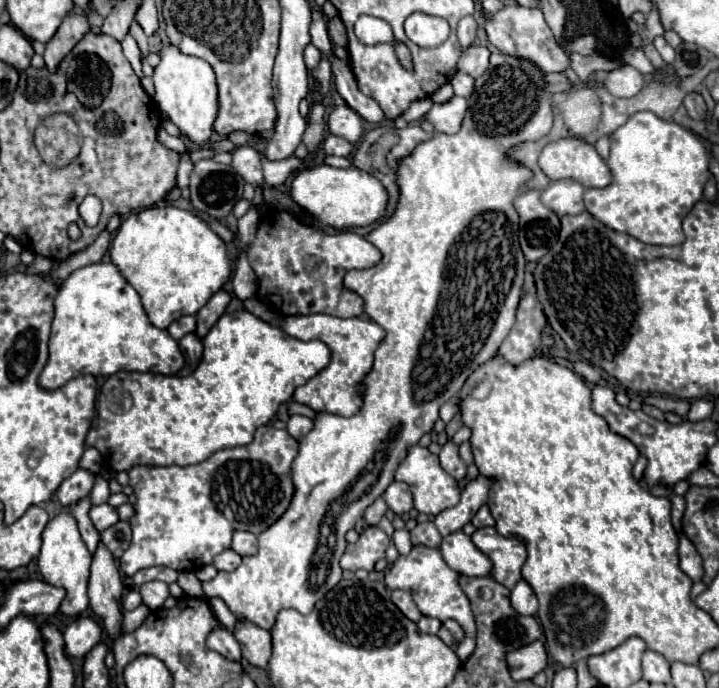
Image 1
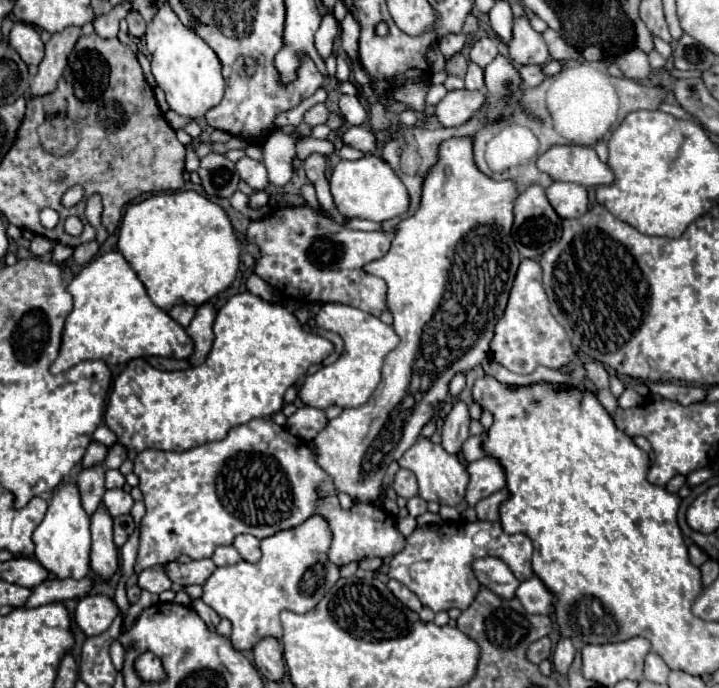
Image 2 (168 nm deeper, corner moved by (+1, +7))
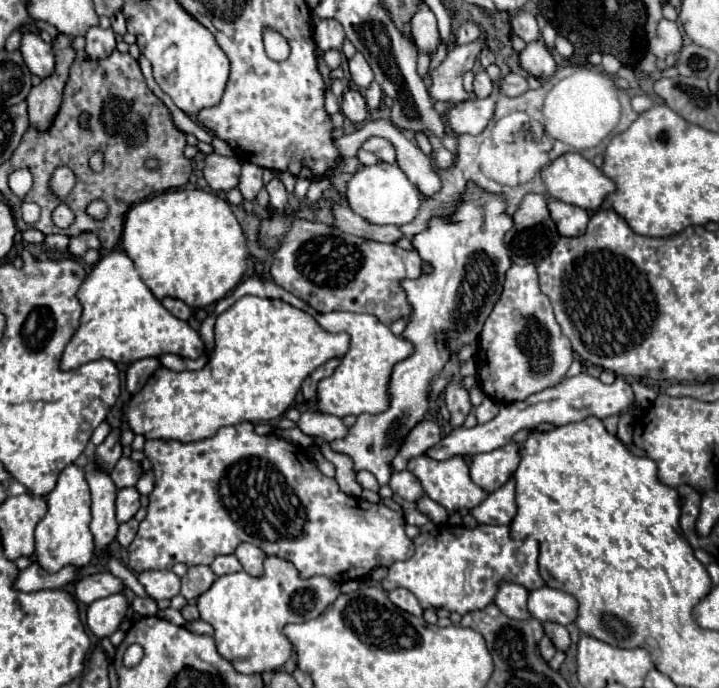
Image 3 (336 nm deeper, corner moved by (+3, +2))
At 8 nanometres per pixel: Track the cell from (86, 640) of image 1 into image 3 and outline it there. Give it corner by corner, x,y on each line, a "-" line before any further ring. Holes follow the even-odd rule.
111,594
107,598
95,600
87,608
87,626
95,636
107,638
119,628
121,620
127,616
127,610
129,602
125,594

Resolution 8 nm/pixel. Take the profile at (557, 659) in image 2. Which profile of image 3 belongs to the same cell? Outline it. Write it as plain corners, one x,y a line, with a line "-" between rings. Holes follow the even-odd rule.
543,622
543,628
545,628
545,634
555,642
557,650
567,650
569,648
569,632
565,626
557,624
557,622

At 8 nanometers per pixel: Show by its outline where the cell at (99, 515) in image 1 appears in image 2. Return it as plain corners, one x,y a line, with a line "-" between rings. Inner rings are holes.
111,489
111,491
105,491
105,495
103,495
103,505
107,507
111,517
119,517
119,515
129,513
133,503
135,501
131,499
131,495
121,489

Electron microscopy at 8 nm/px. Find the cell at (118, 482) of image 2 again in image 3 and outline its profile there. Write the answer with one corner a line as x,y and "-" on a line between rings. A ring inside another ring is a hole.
121,456
119,462
115,464
115,468
111,470
111,478
115,480
115,486
117,486
117,488
135,486
141,476
142,471
140,463
131,460
129,456

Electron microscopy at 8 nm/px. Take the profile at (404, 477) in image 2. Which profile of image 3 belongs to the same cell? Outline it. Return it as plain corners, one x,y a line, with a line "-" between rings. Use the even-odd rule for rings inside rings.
403,470
403,472
395,472
391,476
391,482
389,482
391,490
395,494
399,494
403,500
407,502
417,502
421,496
423,496
423,486
421,482
417,480
417,476
413,476
409,470

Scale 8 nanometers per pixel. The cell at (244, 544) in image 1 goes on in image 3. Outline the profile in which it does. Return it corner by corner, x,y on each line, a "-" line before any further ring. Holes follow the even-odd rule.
239,544
237,550
235,550
235,556
239,558
243,570
251,576
261,576
263,574
263,560
265,560
265,554
253,546
253,544

